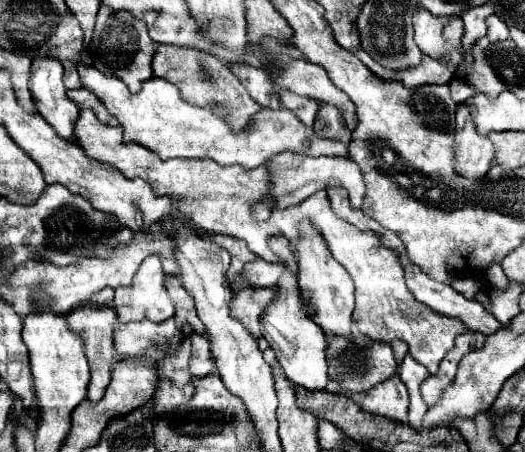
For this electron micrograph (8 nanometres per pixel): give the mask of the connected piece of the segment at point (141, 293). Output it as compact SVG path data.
M150 255L148 259L144 259L140 269L136 271L136 275L132 279L132 285L116 289L114 309L118 313L118 321L120 323L142 321L142 319L150 319L154 323L162 323L162 321L166 321L166 319L170 319L174 315L172 301L168 297L168 291L164 289L164 275L166 273L164 273L164 269L160 265L160 257L158 255Z

